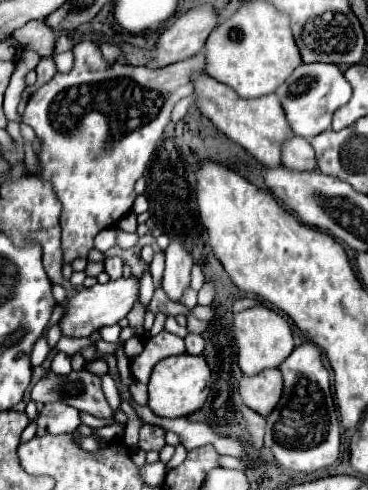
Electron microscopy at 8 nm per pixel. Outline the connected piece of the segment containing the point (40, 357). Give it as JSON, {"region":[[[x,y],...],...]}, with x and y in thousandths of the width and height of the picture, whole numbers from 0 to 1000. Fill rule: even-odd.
{"region":[[[117,680],[117,684],[95,696],[95,704],[90,704],[90,712],[84,712],[84,741],[90,741],[90,749],[111,745],[111,741],[122,737],[128,720],[133,720],[133,700],[128,700],[128,688],[122,688],[122,680]]]}

